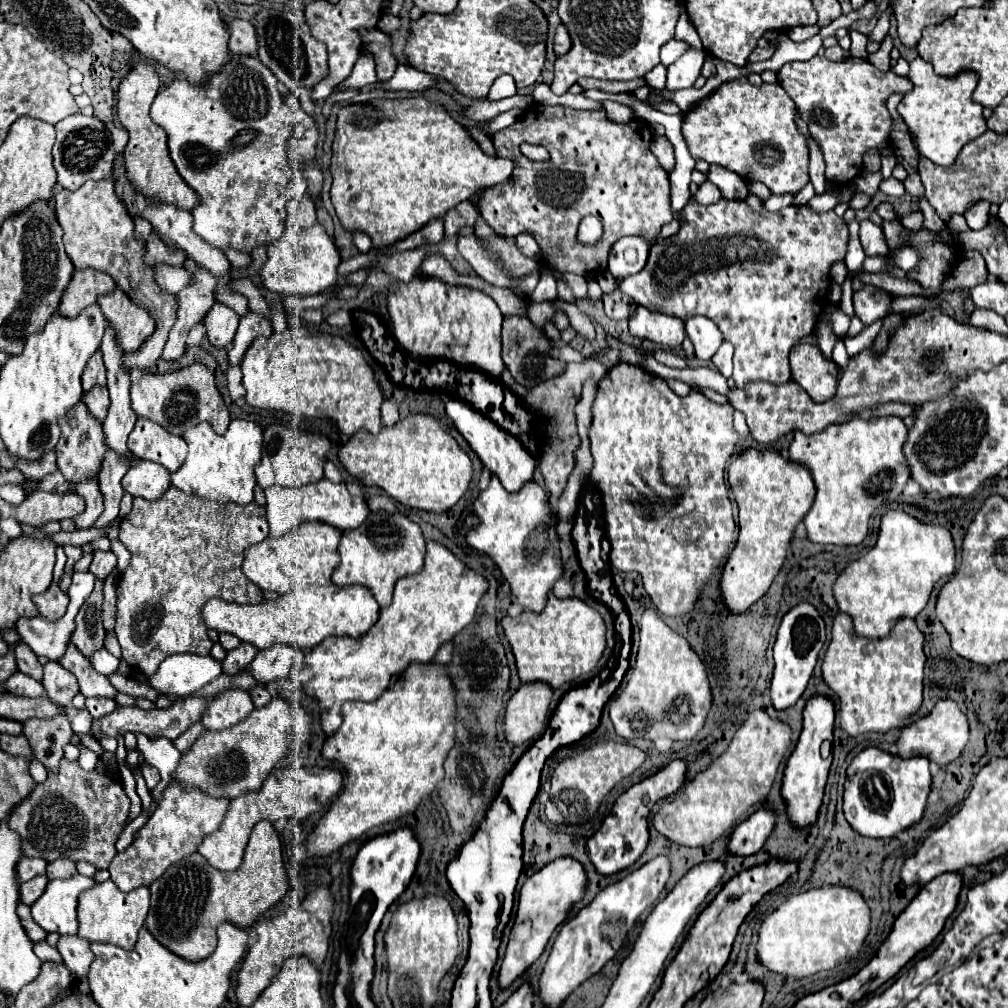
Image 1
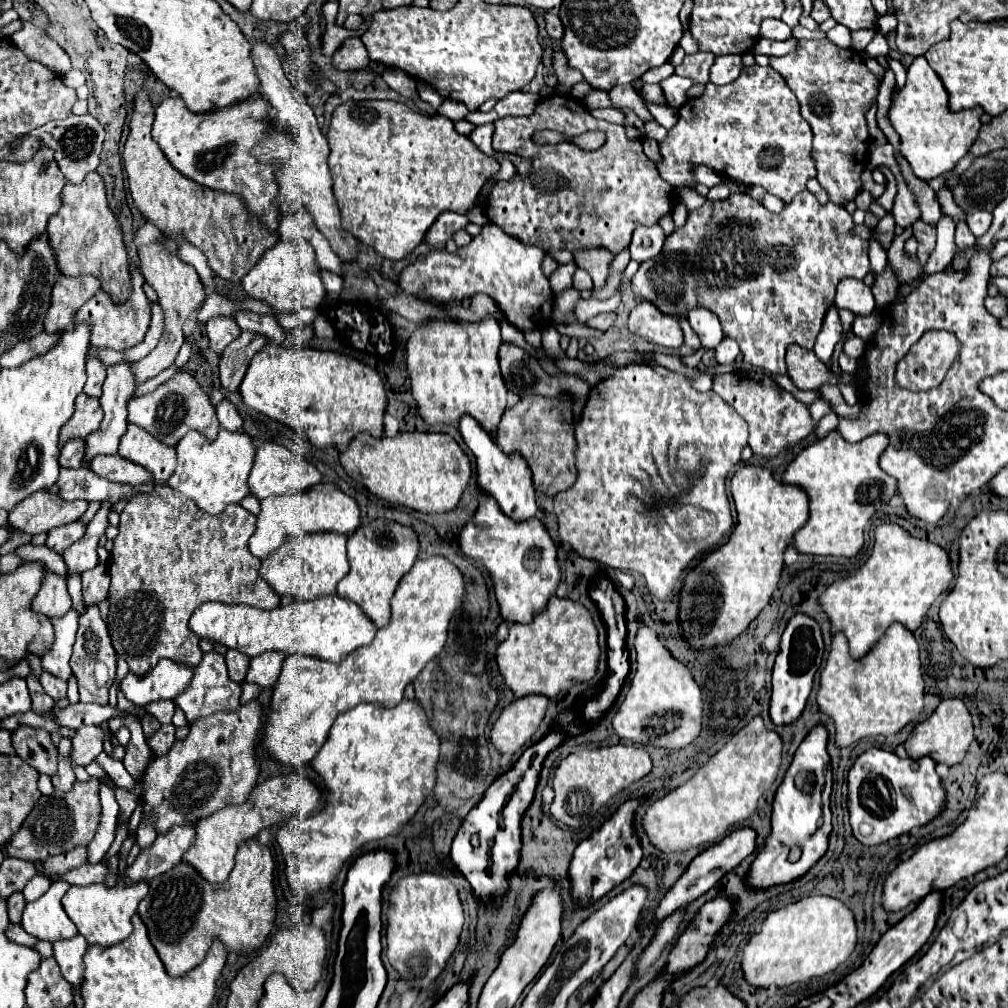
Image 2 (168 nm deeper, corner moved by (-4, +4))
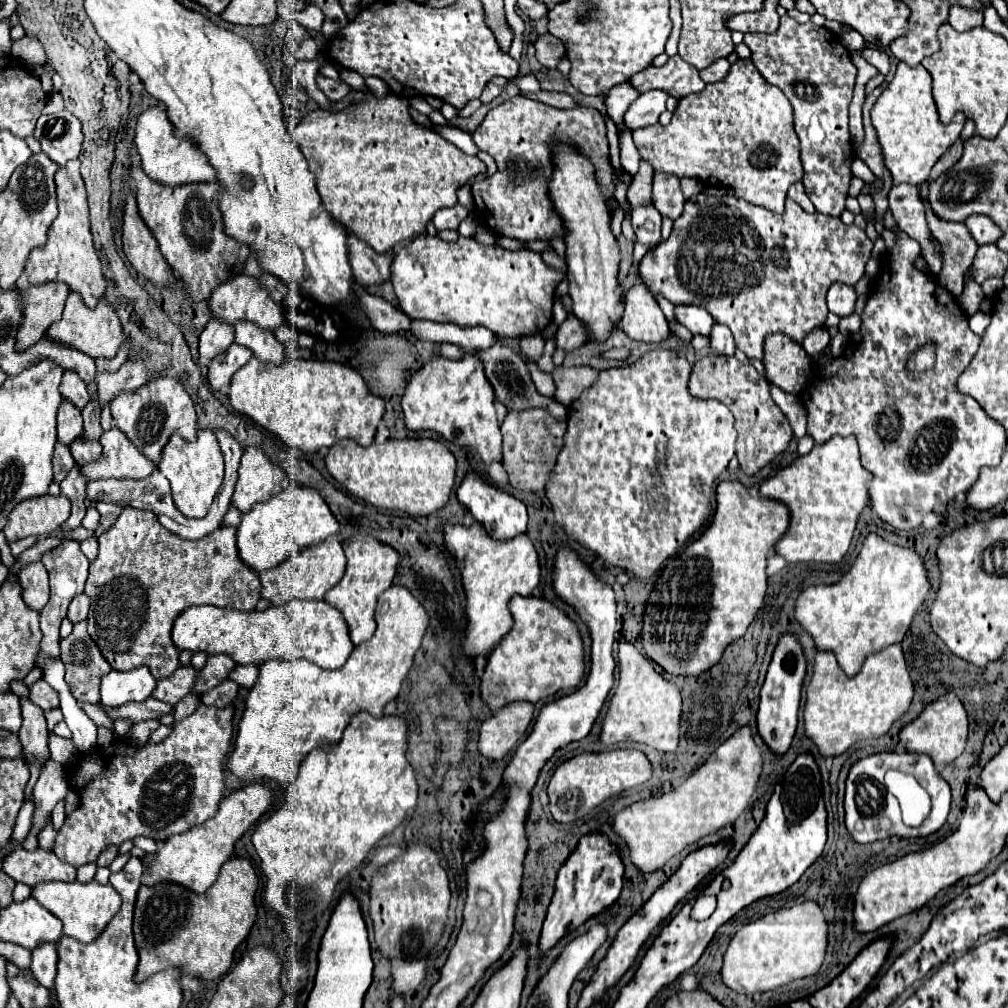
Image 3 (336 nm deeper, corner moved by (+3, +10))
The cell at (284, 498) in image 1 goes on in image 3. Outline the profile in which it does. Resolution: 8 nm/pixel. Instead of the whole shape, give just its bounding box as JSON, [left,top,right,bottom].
[237,488,339,572]

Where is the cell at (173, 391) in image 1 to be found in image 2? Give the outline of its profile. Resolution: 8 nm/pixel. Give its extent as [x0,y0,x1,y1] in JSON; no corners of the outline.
[128,370,220,446]

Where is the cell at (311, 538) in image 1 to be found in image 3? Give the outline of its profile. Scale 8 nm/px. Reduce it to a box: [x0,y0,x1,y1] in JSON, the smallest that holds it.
[261,538,347,606]

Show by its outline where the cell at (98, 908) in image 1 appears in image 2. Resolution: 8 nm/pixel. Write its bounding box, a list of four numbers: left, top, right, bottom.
[62,882,148,948]

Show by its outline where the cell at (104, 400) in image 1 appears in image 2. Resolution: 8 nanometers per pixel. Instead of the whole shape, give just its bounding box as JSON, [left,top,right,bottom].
[60,394,104,446]

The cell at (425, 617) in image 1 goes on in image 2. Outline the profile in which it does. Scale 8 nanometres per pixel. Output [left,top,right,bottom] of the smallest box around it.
[262,556,464,766]

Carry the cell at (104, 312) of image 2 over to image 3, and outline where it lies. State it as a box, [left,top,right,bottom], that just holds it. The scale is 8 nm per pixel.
[49,292,125,358]

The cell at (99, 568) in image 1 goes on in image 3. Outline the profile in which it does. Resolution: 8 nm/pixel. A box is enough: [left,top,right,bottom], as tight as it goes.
[67,592,89,622]

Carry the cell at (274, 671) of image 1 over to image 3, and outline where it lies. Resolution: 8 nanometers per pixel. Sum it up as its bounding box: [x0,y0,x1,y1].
[229,666,259,688]

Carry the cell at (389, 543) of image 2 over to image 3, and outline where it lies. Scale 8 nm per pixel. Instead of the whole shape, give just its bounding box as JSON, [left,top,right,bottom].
[325,538,399,646]

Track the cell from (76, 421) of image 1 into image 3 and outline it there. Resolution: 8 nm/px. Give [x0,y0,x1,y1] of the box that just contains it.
[53,442,75,484]

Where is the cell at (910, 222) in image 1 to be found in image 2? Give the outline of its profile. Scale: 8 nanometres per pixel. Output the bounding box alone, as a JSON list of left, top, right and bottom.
[888,227,922,284]

